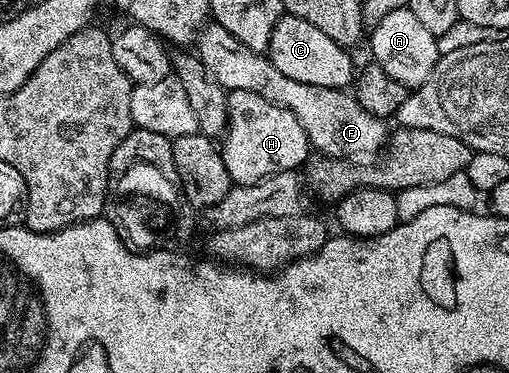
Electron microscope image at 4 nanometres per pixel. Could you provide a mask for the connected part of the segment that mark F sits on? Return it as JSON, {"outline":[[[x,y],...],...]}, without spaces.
{"outline":[[[207,24],[197,33],[196,53],[198,59],[220,80],[227,92],[243,90],[256,92],[256,96],[264,96],[272,104],[292,112],[296,120],[300,120],[300,128],[308,136],[311,147],[327,158],[341,158],[343,162],[370,164],[383,153],[388,141],[387,123],[364,112],[358,99],[349,89],[320,88],[316,84],[300,84],[284,76],[284,72],[270,63],[269,57],[252,52],[228,32],[228,28],[217,24]]]}

